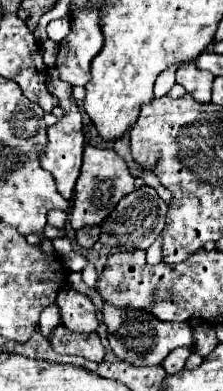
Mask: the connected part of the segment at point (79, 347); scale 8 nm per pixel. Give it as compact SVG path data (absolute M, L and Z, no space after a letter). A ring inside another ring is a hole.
M58 325L50 335L52 349L62 355L82 355L90 361L104 359L104 347L98 333L70 333L66 325Z

